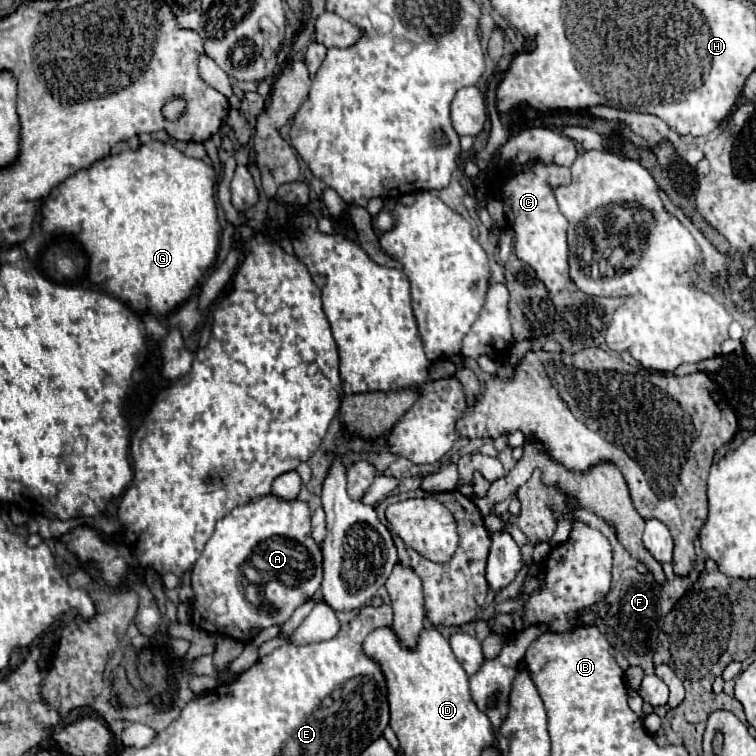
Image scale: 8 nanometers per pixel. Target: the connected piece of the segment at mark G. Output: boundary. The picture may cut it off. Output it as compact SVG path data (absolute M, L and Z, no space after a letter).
M151 141L147 145L141 145L137 151L123 151L119 155L115 155L115 157L101 159L101 161L93 163L89 169L83 169L83 171L75 173L73 177L69 177L67 181L63 181L43 201L43 223L41 223L41 227L45 231L65 231L65 233L71 233L83 245L83 249L85 249L85 253L89 257L89 279L95 285L99 285L103 291L111 293L113 297L123 299L133 309L139 309L139 311L145 311L147 309L151 315L159 317L159 315L165 315L165 313L173 311L183 301L187 301L193 295L193 291L199 285L199 281L209 271L209 267L213 265L213 261L215 261L221 225L219 225L219 219L217 219L217 209L215 209L215 199L213 199L213 193L215 193L213 191L213 185L215 185L215 171L213 171L211 165L203 163L201 159L185 157L173 145L165 145L165 143L159 143L159 141Z

